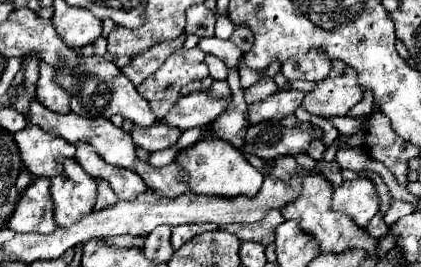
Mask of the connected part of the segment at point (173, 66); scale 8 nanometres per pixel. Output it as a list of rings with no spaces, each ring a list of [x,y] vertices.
[[[179,49],[173,53],[159,71],[147,77],[139,87],[139,95],[145,97],[151,105],[151,111],[157,119],[163,119],[169,109],[179,99],[179,91],[183,85],[191,81],[201,81],[209,75],[205,65],[205,53],[195,49]]]

